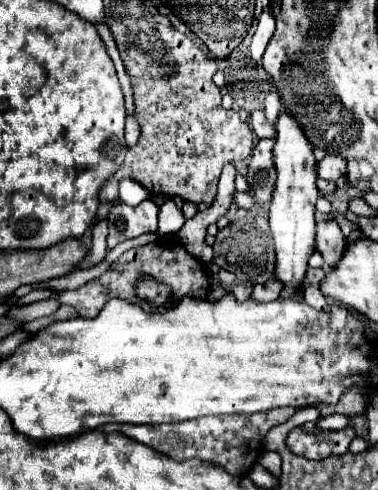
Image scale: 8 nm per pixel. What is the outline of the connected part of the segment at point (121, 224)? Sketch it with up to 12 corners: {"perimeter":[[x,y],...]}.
{"perimeter":[[113,204],[107,248],[157,230],[159,206]]}

